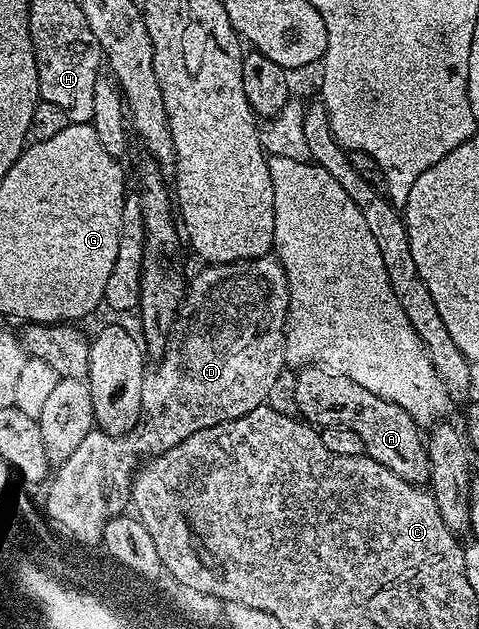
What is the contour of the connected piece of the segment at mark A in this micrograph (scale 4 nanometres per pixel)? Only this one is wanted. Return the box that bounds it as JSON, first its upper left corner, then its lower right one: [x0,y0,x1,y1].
[292,369,431,485]

